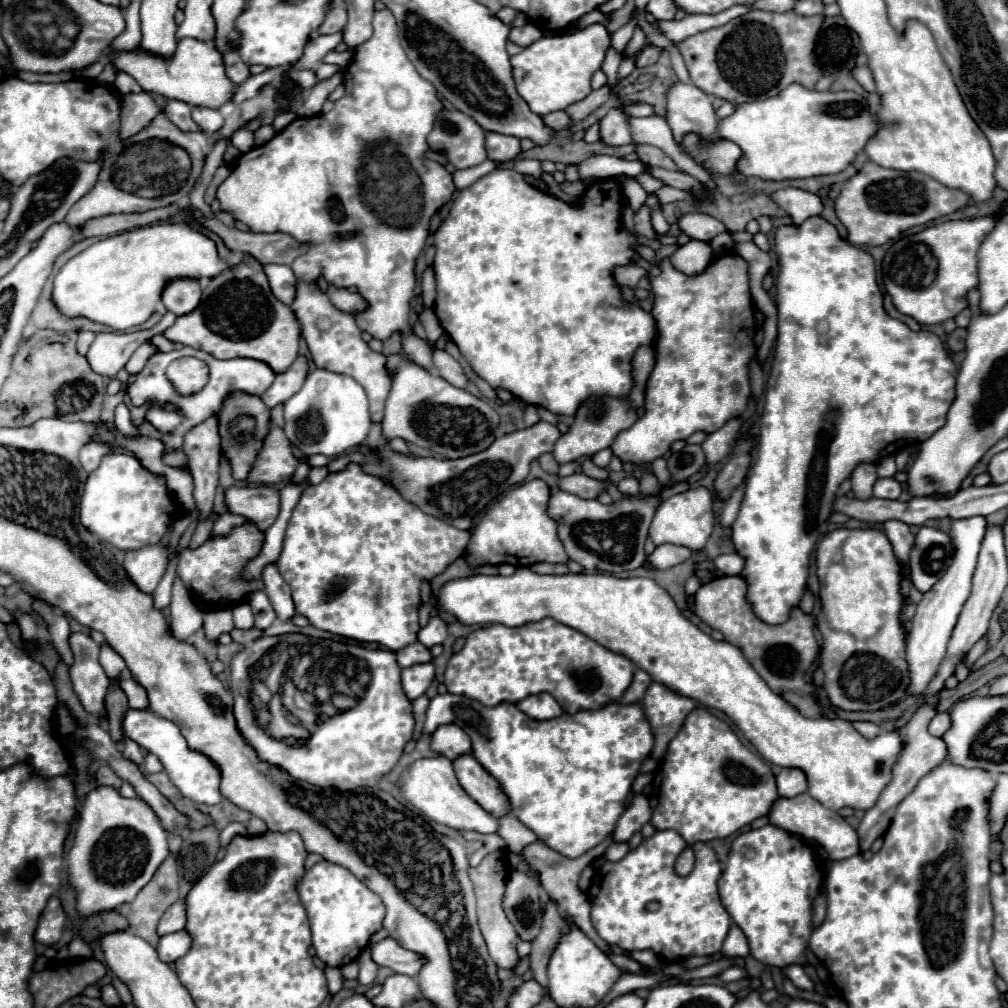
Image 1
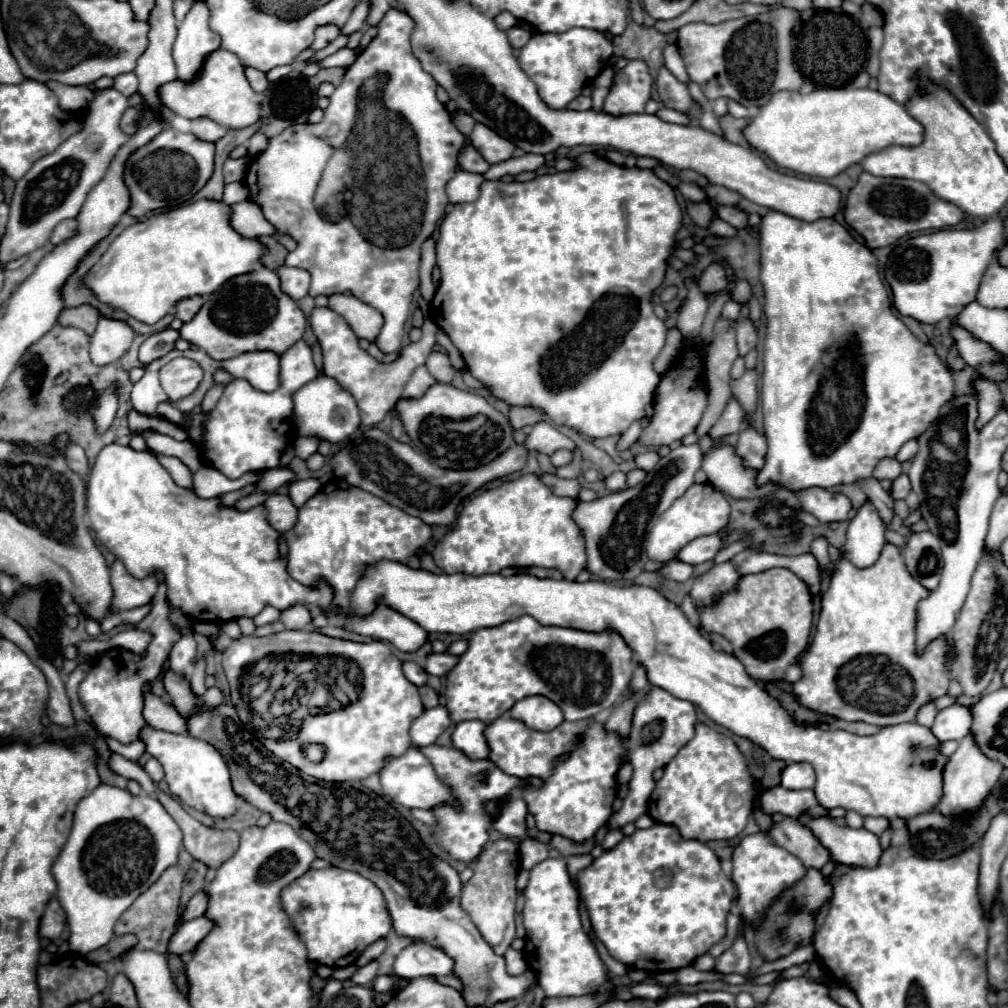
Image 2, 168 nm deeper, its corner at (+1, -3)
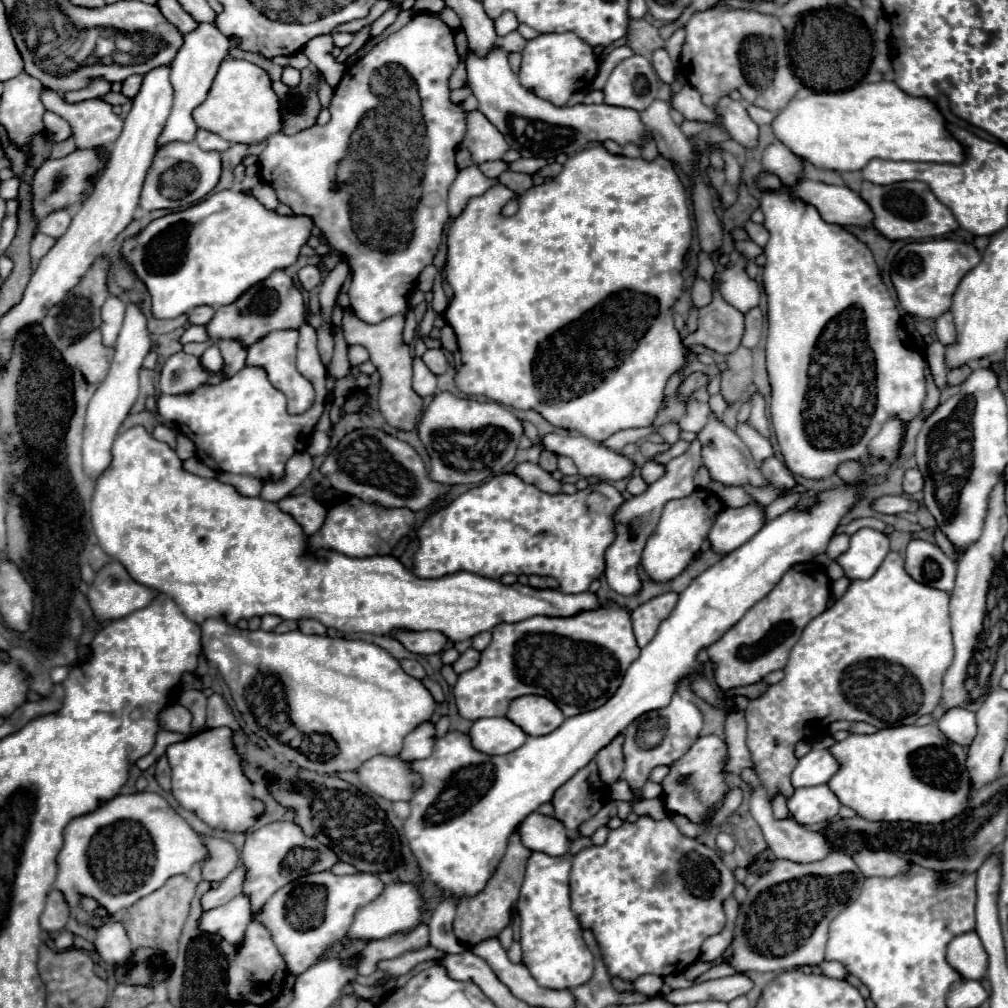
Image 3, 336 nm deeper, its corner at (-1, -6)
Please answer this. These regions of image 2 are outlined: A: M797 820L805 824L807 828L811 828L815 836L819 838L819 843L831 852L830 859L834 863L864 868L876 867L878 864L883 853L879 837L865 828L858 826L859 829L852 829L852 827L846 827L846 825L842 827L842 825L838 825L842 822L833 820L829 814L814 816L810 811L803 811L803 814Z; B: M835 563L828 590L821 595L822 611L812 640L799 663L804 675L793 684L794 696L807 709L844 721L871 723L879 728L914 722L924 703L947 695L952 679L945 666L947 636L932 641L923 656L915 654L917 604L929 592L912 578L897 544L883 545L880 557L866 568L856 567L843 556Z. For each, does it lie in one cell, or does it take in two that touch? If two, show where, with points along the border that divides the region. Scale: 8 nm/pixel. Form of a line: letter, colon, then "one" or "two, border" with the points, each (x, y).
A: one
B: one

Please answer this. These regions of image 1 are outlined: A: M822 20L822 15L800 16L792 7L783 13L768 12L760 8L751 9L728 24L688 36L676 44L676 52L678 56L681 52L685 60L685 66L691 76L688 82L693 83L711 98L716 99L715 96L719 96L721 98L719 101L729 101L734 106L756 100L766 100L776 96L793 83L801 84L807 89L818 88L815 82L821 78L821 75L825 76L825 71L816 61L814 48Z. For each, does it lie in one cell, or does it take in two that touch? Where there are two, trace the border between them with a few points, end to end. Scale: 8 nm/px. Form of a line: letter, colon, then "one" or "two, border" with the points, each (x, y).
A: one

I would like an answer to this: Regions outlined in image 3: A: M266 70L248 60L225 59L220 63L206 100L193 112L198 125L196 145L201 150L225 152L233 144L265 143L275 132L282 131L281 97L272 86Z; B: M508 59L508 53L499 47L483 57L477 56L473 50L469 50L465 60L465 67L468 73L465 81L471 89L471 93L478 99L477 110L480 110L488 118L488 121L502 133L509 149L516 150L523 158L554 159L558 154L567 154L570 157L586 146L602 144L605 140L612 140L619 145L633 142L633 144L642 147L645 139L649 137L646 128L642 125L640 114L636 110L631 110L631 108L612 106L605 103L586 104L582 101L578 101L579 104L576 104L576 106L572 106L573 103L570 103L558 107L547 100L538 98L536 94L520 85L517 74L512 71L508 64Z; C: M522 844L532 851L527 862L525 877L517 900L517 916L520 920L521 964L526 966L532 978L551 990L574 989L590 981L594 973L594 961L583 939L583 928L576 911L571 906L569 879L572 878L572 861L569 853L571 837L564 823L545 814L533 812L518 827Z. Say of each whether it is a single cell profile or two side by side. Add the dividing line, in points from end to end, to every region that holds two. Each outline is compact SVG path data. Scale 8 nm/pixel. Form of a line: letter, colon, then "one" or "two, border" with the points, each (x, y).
A: two, border (199, 129), (216, 133), (230, 143)
B: one
C: two, border (532, 851), (543, 851), (556, 856), (567, 855)

